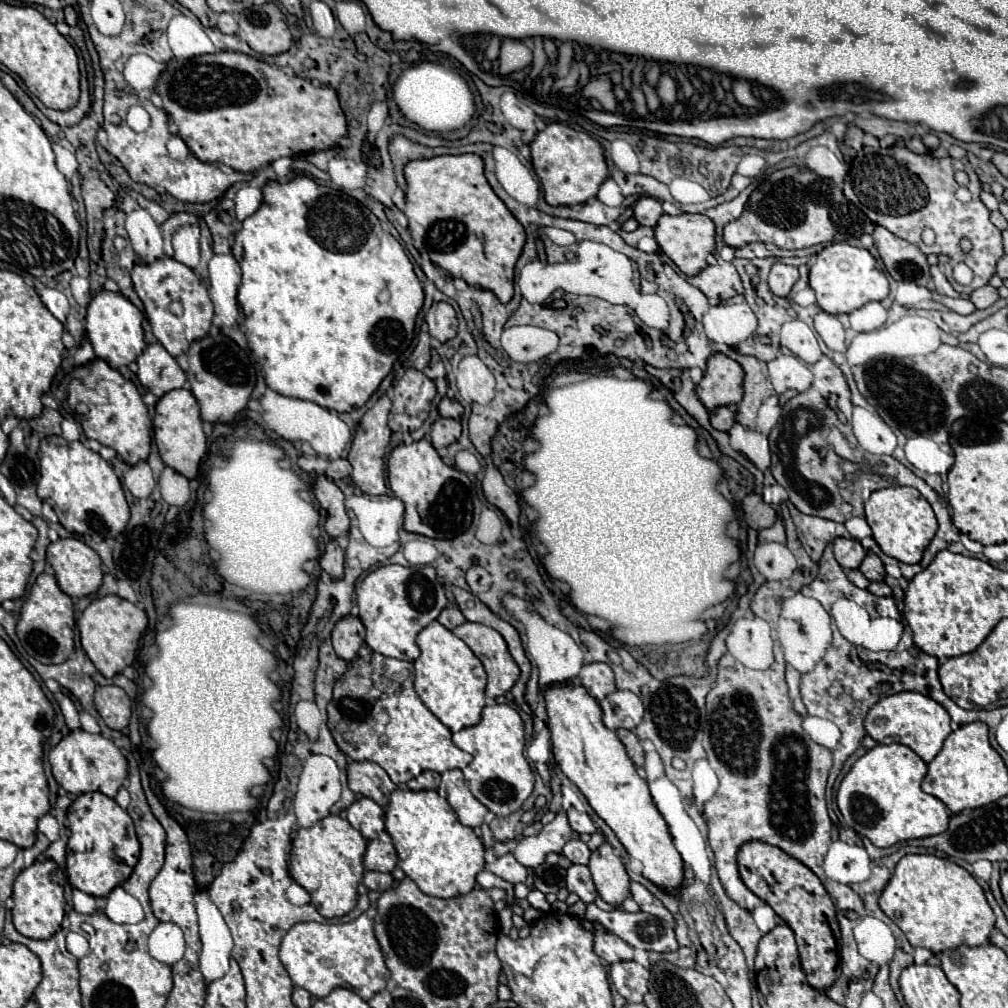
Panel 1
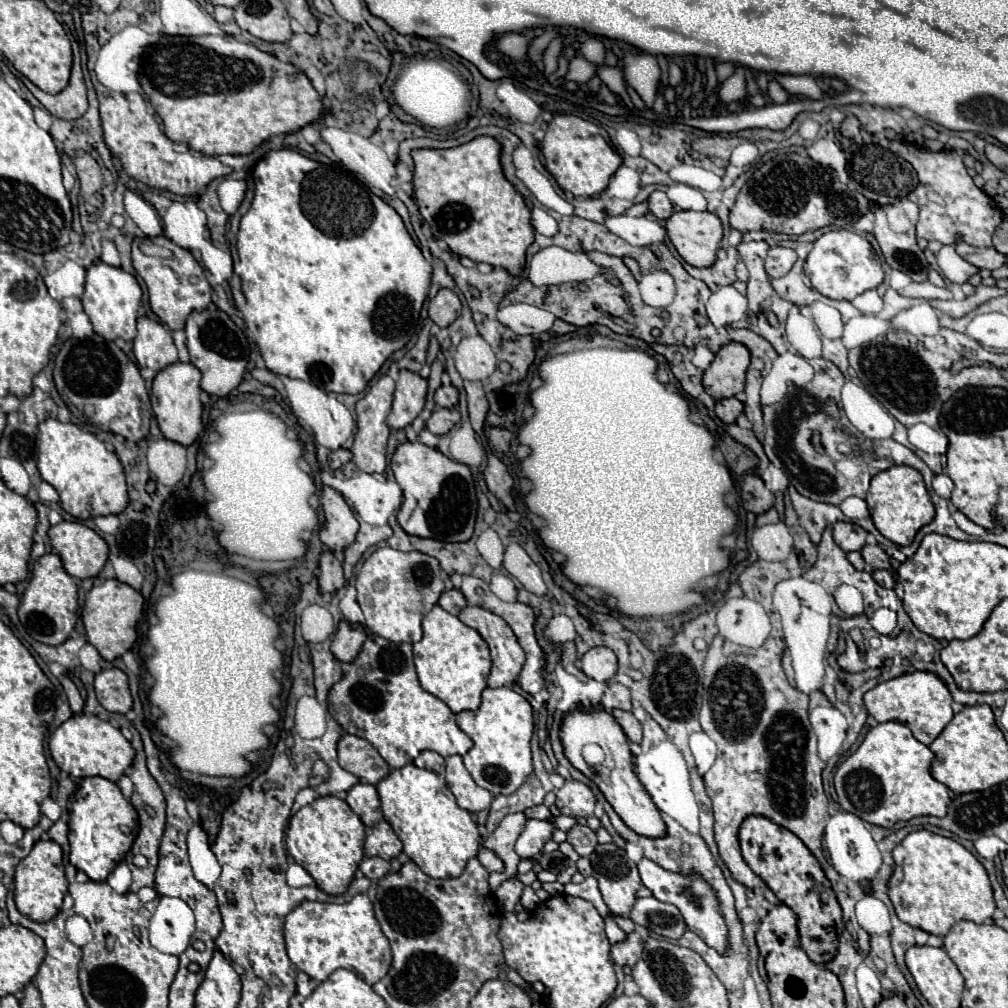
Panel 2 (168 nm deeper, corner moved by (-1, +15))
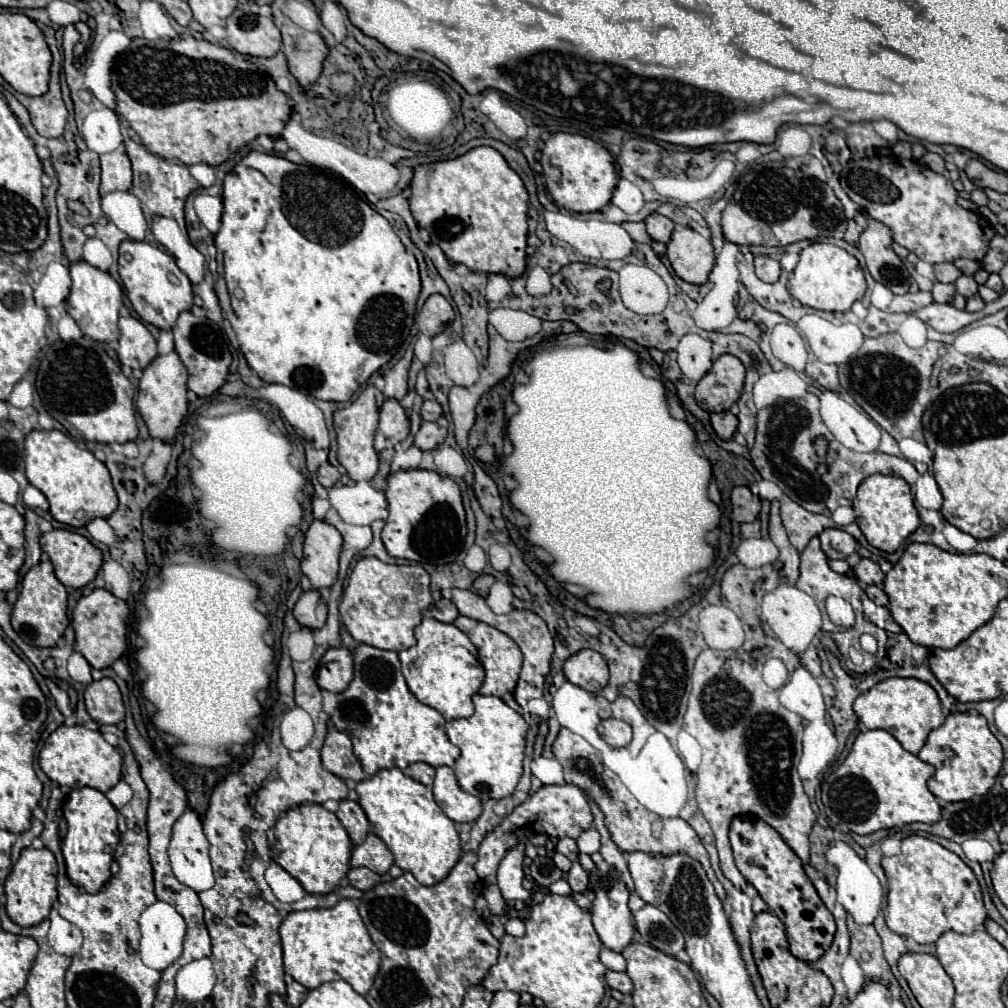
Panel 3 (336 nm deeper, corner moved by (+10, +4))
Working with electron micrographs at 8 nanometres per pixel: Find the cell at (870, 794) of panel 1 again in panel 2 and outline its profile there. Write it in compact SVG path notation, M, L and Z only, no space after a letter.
M884 722L866 734L860 748L848 756L834 774L838 804L864 822L892 828L900 820L914 816L946 816L950 794L944 784L932 778L930 764L934 752L918 742L902 722Z

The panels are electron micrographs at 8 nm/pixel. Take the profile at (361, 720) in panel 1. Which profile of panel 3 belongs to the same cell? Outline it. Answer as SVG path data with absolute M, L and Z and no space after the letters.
M359 645L353 651L353 657L355 677L345 691L337 693L337 709L329 723L337 731L349 735L363 771L367 775L375 775L379 769L405 769L417 761L429 763L431 767L453 767L459 757L459 749L445 733L445 719L439 711L413 697L403 679L397 653L371 645Z

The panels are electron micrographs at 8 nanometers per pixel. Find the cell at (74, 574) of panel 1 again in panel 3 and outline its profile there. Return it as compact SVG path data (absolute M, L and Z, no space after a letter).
M67 529L43 533L41 549L49 555L57 579L65 587L73 589L81 589L91 583L103 563L103 555L93 543Z

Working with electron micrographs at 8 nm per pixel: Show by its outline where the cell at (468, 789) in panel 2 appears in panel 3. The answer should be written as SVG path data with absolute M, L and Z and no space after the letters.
M437 767L433 795L443 813L455 823L469 823L481 815L481 801L459 787L451 767Z

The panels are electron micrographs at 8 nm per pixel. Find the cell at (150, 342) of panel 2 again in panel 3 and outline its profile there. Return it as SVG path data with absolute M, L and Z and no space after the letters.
M121 317L119 319L121 337L117 357L121 365L131 369L145 369L157 357L157 343L147 327L135 317Z

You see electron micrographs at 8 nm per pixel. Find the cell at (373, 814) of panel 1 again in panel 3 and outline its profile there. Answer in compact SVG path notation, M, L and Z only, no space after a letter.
M343 799L339 801L339 811L337 811L337 817L339 821L343 823L343 827L347 829L351 841L355 845L361 845L371 829L371 823L365 815L365 811L361 809L361 805L357 801L351 801L351 799Z

